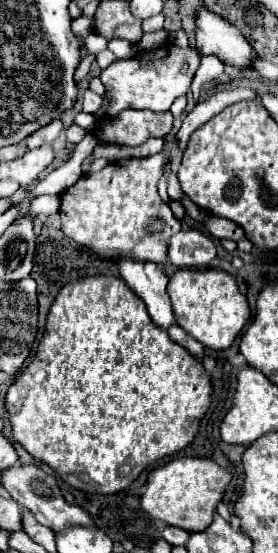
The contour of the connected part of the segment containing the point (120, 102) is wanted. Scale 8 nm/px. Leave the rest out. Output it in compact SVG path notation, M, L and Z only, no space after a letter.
M167 41L155 51L137 53L133 59L123 59L113 63L105 71L101 71L99 79L105 85L105 93L109 99L107 117L117 119L123 109L149 109L149 111L169 111L171 103L179 95L187 95L191 89L193 75L199 67L199 53L197 49L181 49Z

